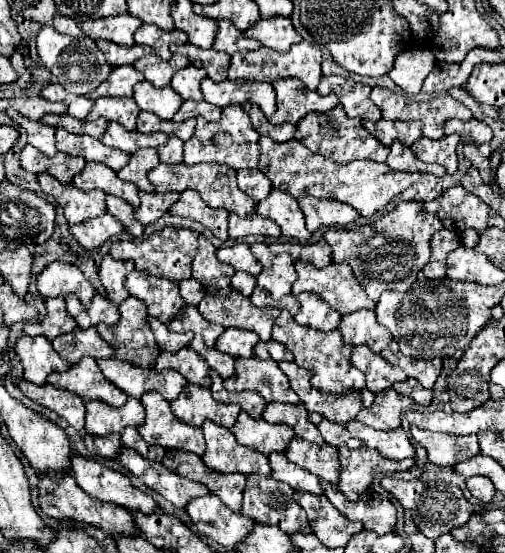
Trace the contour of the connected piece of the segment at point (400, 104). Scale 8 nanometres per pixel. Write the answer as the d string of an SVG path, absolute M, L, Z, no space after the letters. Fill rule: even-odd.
M381 86L371 88L371 100L381 110L385 120L401 118L405 114L405 108L407 108L405 96L395 94L393 90L387 90L387 88L381 88Z

